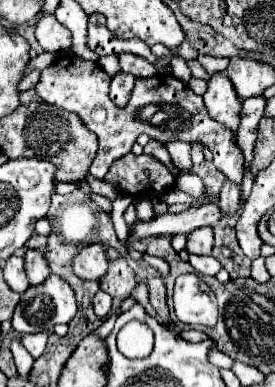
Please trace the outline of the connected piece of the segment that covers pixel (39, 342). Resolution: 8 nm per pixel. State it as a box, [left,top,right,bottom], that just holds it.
[22,333,50,359]

